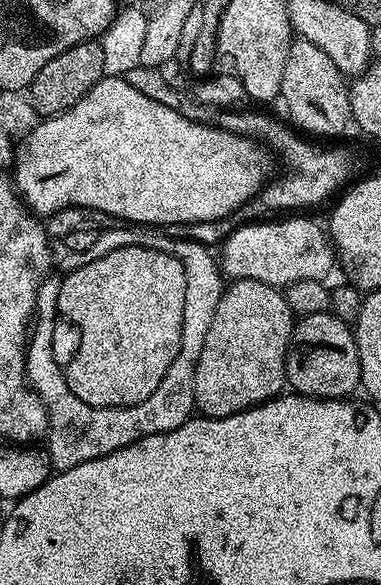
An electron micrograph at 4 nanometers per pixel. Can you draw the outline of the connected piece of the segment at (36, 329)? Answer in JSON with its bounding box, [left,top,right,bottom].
[26,227,226,471]

